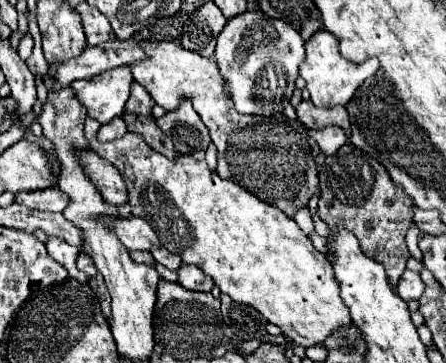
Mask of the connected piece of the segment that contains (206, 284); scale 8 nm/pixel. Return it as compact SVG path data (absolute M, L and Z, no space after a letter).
M182 263L178 269L178 283L190 291L212 291L214 287L214 281L204 275L202 269L186 263Z

